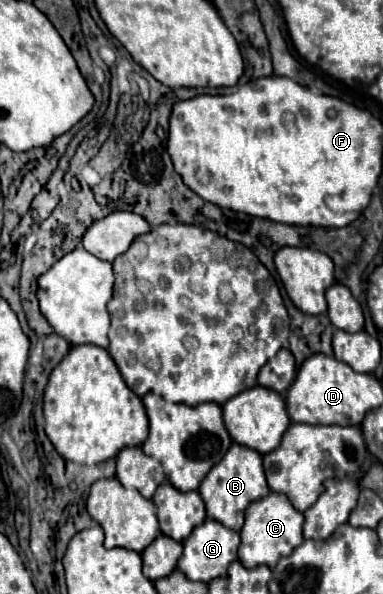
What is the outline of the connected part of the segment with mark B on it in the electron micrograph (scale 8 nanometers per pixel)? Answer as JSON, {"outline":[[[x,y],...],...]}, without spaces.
{"outline":[[[233,443],[229,447],[229,451],[225,453],[225,457],[217,465],[213,465],[211,471],[207,473],[207,477],[201,481],[199,493],[205,501],[209,519],[215,519],[215,521],[227,525],[229,529],[239,531],[243,527],[243,517],[245,517],[247,505],[269,493],[269,485],[267,485],[265,473],[263,473],[261,455],[245,445]]]}

